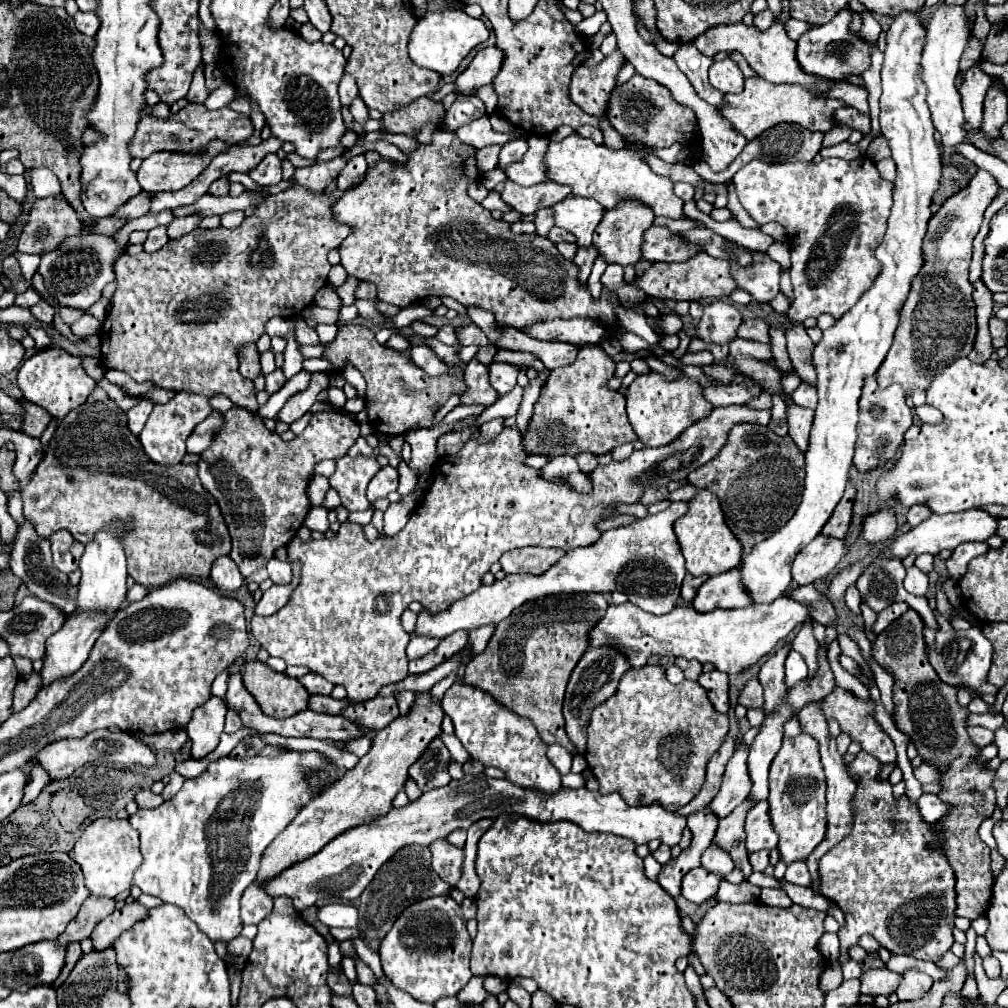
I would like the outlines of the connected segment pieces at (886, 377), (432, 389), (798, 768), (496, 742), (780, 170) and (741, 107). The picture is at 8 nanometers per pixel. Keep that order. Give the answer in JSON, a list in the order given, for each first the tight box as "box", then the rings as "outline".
[{"box":[875,168,997,404],"outline":[[[979,168],[969,186],[953,194],[929,220],[929,230],[923,240],[925,264],[917,280],[913,280],[909,298],[901,310],[895,342],[875,374],[879,388],[901,384],[907,392],[907,404],[911,404],[911,388],[927,390],[931,380],[949,366],[949,362],[965,358],[973,348],[977,326],[969,282],[971,244],[979,232],[983,212],[997,196],[997,190],[995,178]]]},{"box":[323,324,465,436],"outline":[[[343,324],[337,330],[337,338],[325,344],[323,358],[333,366],[327,374],[343,374],[345,364],[351,362],[367,382],[367,418],[369,424],[385,436],[405,434],[419,424],[429,428],[433,418],[433,406],[445,404],[451,392],[461,394],[465,390],[463,380],[455,380],[451,374],[441,374],[441,378],[429,378],[421,368],[413,366],[407,354],[391,350],[375,340],[375,334],[363,324]]]},{"box":[769,734,825,864],"outline":[[[799,734],[797,738],[783,738],[783,746],[771,762],[769,772],[769,806],[771,806],[771,820],[779,834],[779,850],[781,858],[791,864],[793,860],[805,860],[815,846],[821,842],[825,834],[825,774],[819,760],[819,742],[809,734]]]},{"box":[441,684,561,794],"outline":[[[453,684],[445,692],[441,708],[453,720],[455,736],[461,740],[473,760],[481,762],[483,766],[501,768],[511,784],[527,790],[539,790],[543,794],[561,790],[561,774],[545,756],[547,744],[539,738],[535,726],[527,718],[503,710],[503,706],[489,694],[467,684]]]},{"box":[733,156,893,324],"outline":[[[867,156],[855,160],[843,158],[823,158],[821,162],[787,162],[787,164],[767,164],[763,160],[751,160],[733,176],[735,192],[741,206],[757,224],[779,222],[787,238],[791,240],[791,282],[795,300],[791,302],[787,314],[781,314],[791,324],[803,322],[807,318],[817,318],[819,314],[831,314],[841,318],[861,294],[873,284],[873,278],[881,272],[881,264],[875,260],[875,248],[887,230],[887,218],[893,206],[893,182],[881,178],[875,162]]]},{"box":[719,76,845,142],"outline":[[[759,76],[745,80],[745,90],[741,94],[725,94],[725,106],[719,108],[721,116],[731,122],[731,126],[751,142],[767,128],[781,124],[781,122],[795,122],[809,130],[827,132],[833,128],[833,112],[841,106],[845,106],[841,100],[823,98],[817,92],[801,90],[801,86],[789,86],[789,84],[771,84]]]}]

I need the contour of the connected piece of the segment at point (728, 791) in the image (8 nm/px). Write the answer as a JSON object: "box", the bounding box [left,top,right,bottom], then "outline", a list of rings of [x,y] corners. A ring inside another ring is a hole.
{"box":[711,740,751,818],"outline":[[[739,740],[739,746],[735,748],[735,754],[725,766],[723,774],[723,784],[719,794],[711,800],[711,810],[723,818],[729,814],[735,806],[739,806],[751,792],[751,776],[749,776],[749,766],[747,766],[747,756],[749,756],[749,744]]]}

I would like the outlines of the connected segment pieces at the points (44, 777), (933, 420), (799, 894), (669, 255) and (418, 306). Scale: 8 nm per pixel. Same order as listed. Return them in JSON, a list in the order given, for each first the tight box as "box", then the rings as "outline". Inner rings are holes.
[{"box":[23,764,51,804],"outline":[[[33,764],[29,770],[31,770],[31,782],[29,782],[29,784],[27,784],[27,788],[25,788],[23,804],[27,804],[27,802],[35,800],[35,798],[39,796],[39,792],[41,792],[49,782],[51,782],[51,776],[47,774],[47,770],[45,770],[43,766]]]},{"box":[915,404,944,424],"outline":[[[927,404],[917,406],[915,410],[922,423],[938,424],[944,419],[939,410]]]},{"box":[779,878,833,912],"outline":[[[781,878],[779,884],[783,886],[783,890],[789,894],[789,898],[791,898],[795,904],[801,904],[801,906],[805,906],[805,908],[817,908],[817,910],[823,910],[823,912],[827,912],[827,910],[833,906],[833,902],[831,902],[829,898],[825,898],[823,894],[815,894],[815,892],[813,892],[811,888],[807,888],[807,886],[791,884],[791,882],[787,882],[785,878]]]},{"box":[643,226,697,262],"outline":[[[651,226],[643,238],[643,256],[651,262],[683,262],[697,254],[697,246],[689,246],[681,242],[677,234],[669,232],[667,228]]]},{"box":[391,303,433,328],"outline":[[[415,303],[401,308],[397,315],[391,317],[391,320],[395,328],[402,328],[408,326],[415,320],[420,320],[429,315],[433,315],[433,311],[426,308],[421,303]]]}]

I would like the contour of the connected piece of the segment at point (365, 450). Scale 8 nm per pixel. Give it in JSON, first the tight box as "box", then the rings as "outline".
{"box":[349,438,373,458],"outline":[[[359,438],[351,448],[349,448],[349,456],[357,458],[357,456],[373,456],[373,448],[365,442],[365,438]]]}

